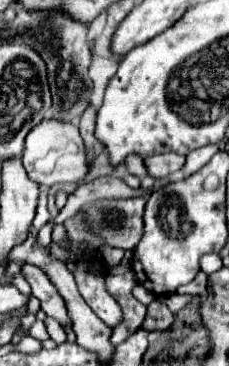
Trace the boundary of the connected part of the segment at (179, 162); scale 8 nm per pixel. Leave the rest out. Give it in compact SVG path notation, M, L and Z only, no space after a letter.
M176 153L160 154L160 156L152 156L146 158L146 170L150 176L154 178L164 178L181 170L185 164L186 156L178 156Z

